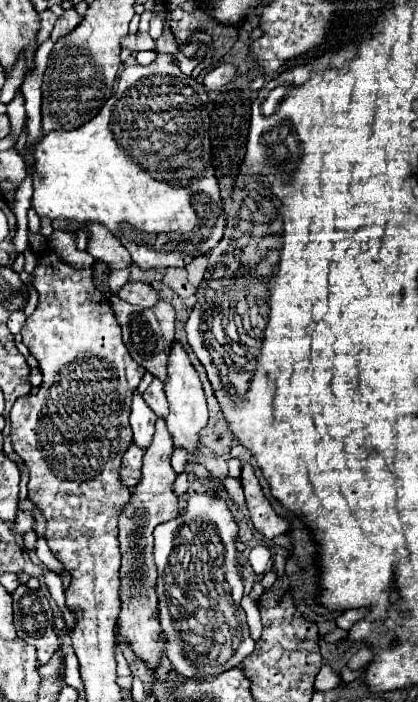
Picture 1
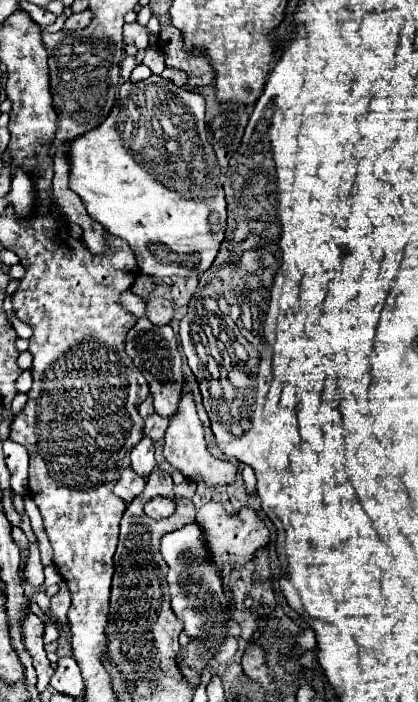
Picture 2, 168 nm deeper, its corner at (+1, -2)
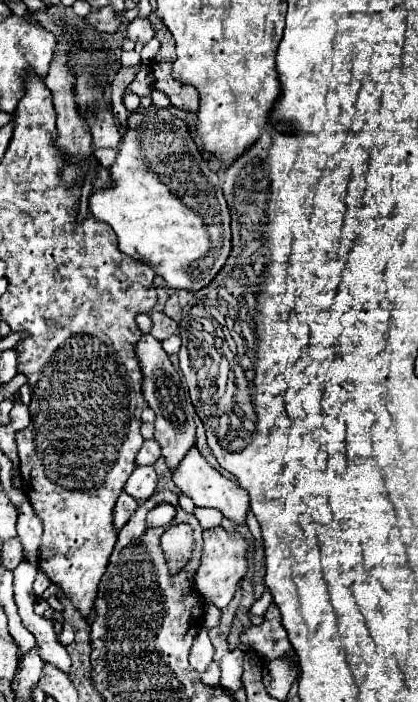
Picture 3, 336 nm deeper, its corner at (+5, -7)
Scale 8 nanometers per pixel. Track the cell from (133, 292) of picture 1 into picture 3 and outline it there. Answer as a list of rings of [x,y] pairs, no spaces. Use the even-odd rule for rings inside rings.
[[[151,313],[151,321],[153,321],[151,335],[159,341],[163,341],[163,339],[167,339],[179,331],[177,323],[171,317],[167,317],[165,313]]]

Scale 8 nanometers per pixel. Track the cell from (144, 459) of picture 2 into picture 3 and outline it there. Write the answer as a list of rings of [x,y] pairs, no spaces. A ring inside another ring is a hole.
[[[137,465],[125,485],[125,491],[133,495],[137,501],[149,499],[155,493],[157,487],[157,473],[153,467],[141,467]]]

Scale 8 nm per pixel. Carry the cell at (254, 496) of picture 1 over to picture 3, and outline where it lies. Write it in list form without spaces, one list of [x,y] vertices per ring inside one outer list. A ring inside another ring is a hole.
[[[223,527],[203,529],[203,551],[195,573],[195,589],[203,597],[213,601],[215,607],[221,609],[227,607],[239,587],[239,581],[247,573],[247,565],[249,565],[247,553],[249,553],[249,543],[239,531],[227,531]]]

